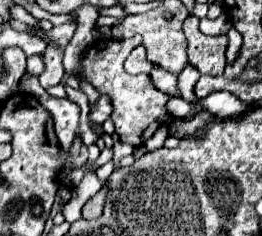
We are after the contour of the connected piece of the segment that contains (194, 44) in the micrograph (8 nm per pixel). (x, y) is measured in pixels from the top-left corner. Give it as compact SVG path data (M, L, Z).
M189 16L183 24L183 32L187 36L187 54L189 62L199 68L201 74L219 76L223 74L225 62L227 62L227 36L205 36L199 30L199 20L195 16Z

